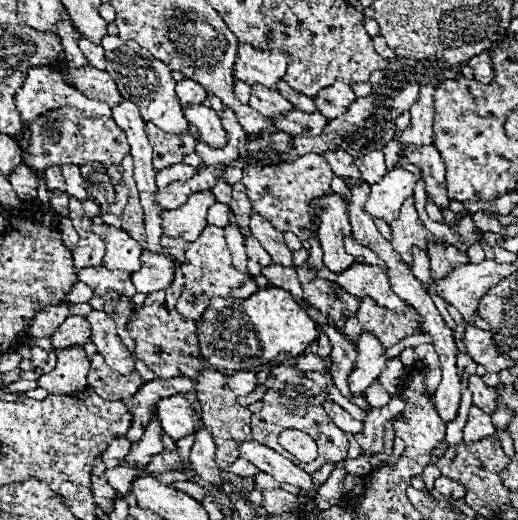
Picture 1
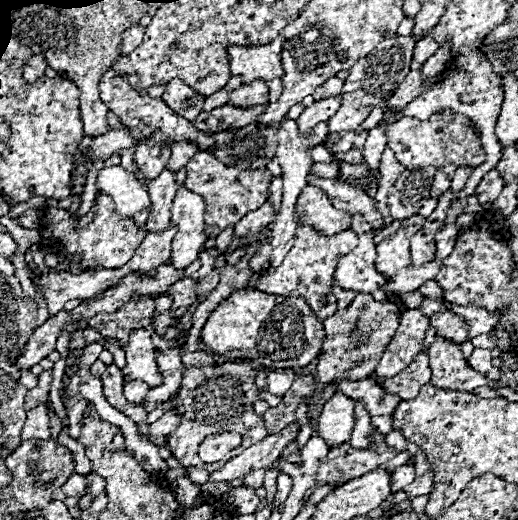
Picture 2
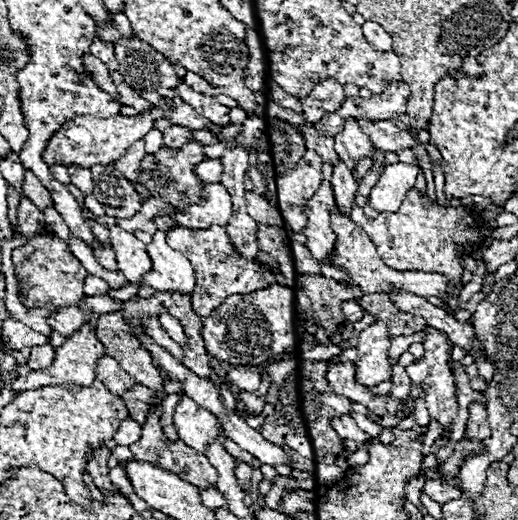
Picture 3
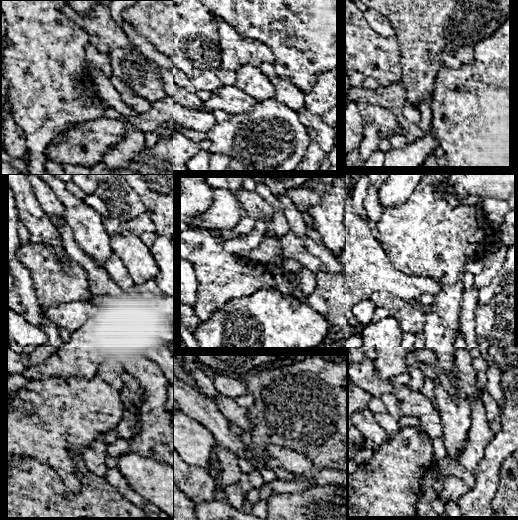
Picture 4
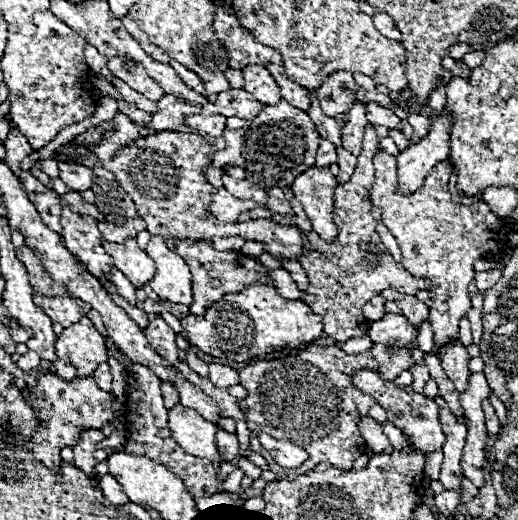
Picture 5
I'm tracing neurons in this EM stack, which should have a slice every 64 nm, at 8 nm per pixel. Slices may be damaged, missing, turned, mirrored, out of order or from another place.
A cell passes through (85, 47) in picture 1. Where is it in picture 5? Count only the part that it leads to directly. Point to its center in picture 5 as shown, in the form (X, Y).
(98, 64)

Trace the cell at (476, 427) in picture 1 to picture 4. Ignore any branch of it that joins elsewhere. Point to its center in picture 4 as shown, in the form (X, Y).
(494, 417)

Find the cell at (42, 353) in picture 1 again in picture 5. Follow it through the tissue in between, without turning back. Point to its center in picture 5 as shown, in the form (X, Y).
(31, 361)

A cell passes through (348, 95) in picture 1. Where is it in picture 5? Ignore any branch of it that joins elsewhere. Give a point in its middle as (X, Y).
(335, 96)

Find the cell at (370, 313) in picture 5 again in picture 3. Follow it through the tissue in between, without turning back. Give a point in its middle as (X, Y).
(354, 313)

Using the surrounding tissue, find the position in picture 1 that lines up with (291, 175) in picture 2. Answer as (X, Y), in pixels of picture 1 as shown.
(226, 175)

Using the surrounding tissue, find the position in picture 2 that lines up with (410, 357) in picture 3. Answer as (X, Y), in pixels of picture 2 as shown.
(100, 356)

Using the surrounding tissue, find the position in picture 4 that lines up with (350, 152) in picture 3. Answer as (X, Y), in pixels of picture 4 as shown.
(350, 144)

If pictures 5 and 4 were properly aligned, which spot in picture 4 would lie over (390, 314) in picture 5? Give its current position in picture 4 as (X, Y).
(386, 315)

